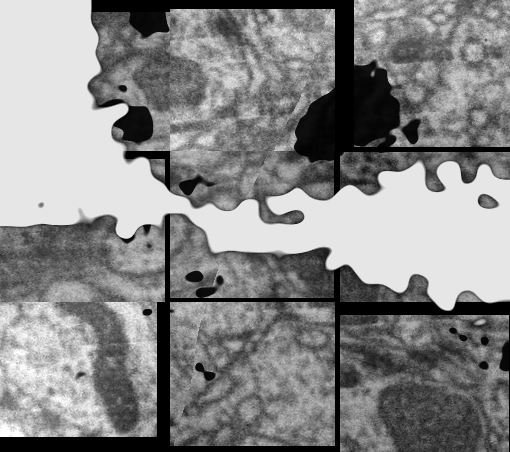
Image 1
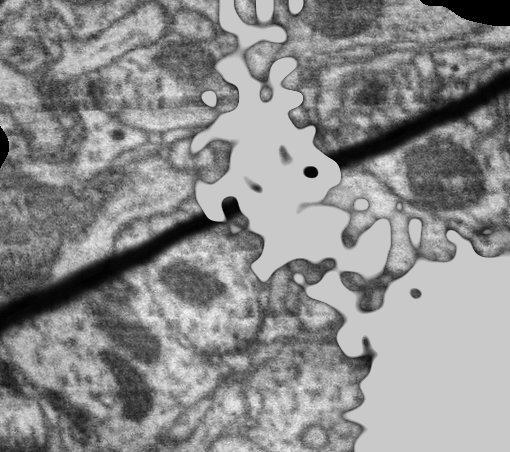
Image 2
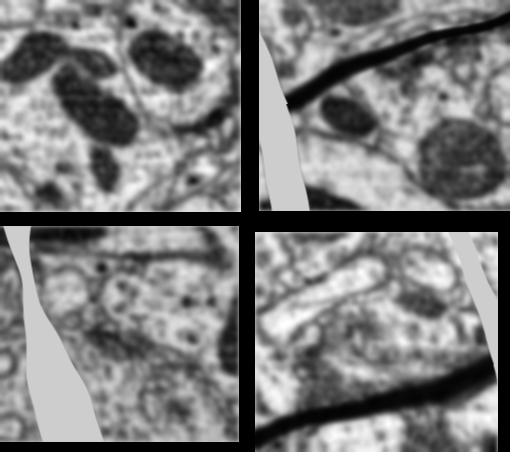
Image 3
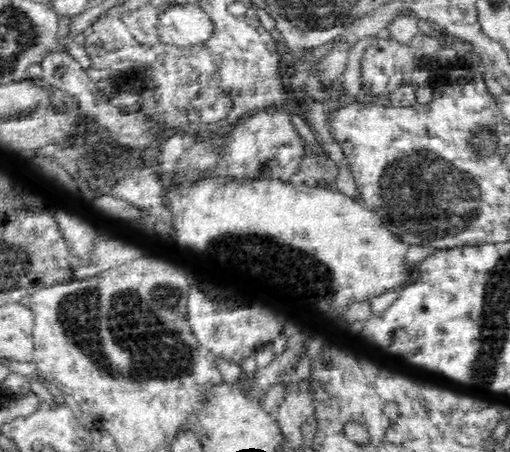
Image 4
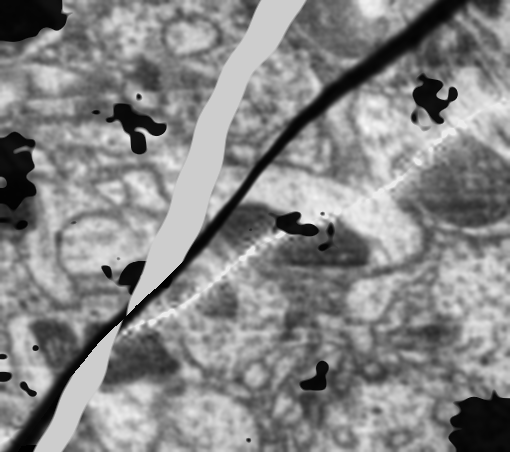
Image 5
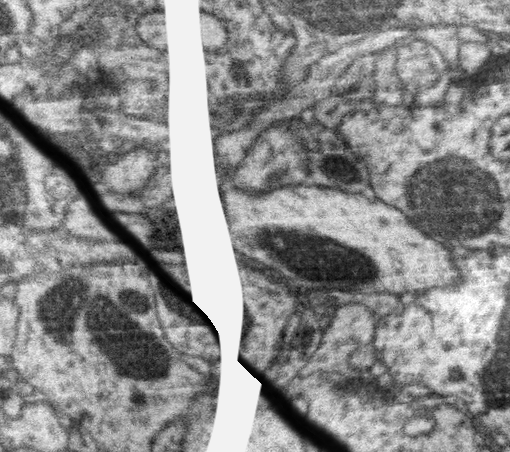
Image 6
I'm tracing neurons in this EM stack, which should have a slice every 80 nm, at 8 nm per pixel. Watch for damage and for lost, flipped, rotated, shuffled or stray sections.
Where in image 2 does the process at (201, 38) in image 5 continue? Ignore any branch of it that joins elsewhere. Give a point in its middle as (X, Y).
(189, 25)

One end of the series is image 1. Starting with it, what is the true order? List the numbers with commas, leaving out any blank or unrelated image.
1, 2, 3, 6, 4, 5

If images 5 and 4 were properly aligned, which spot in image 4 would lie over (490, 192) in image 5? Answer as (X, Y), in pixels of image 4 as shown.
(453, 204)

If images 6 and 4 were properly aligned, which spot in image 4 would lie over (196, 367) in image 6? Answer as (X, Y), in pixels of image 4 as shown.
(224, 362)

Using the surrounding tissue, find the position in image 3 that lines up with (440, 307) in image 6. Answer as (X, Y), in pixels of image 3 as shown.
(170, 266)

